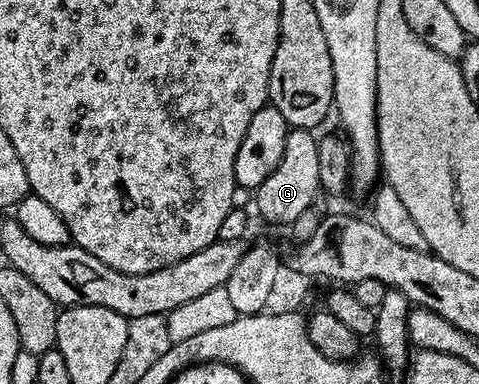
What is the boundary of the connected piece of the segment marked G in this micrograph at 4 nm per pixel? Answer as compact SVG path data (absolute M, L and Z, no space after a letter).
M290 129L283 144L283 160L279 160L275 172L263 180L255 191L257 210L265 222L273 226L292 227L293 221L303 212L314 209L317 194L322 193L319 180L319 144L318 135L313 130Z

